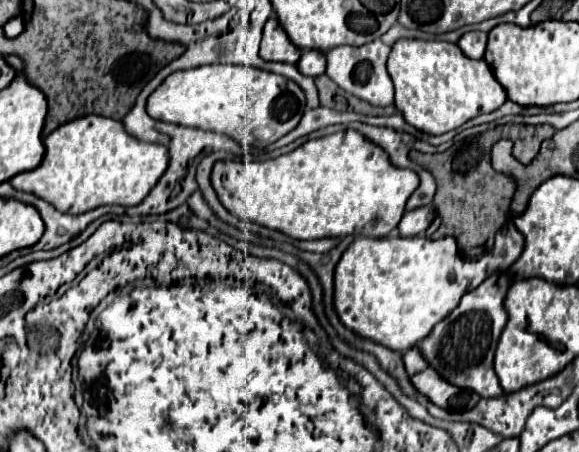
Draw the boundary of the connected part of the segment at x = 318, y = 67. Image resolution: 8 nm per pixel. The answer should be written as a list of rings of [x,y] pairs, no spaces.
[[[304,51],[298,61],[300,73],[308,77],[318,77],[326,71],[326,55],[322,51]]]

